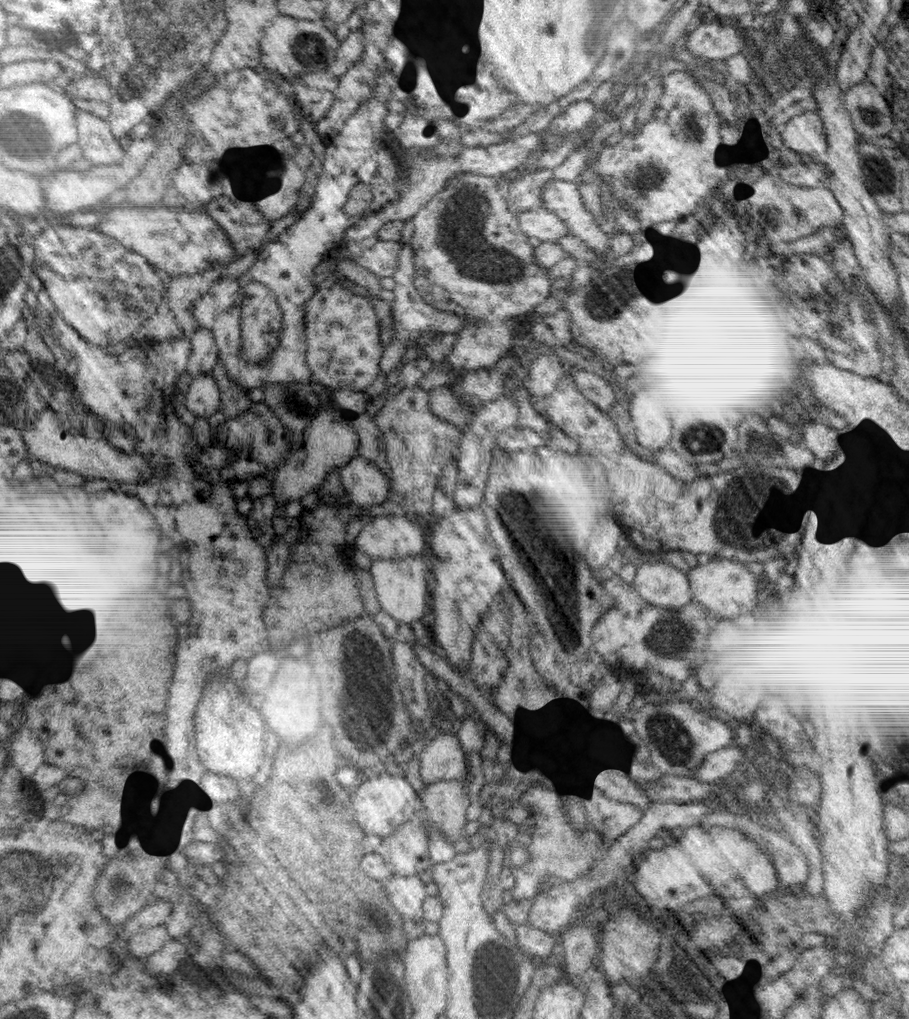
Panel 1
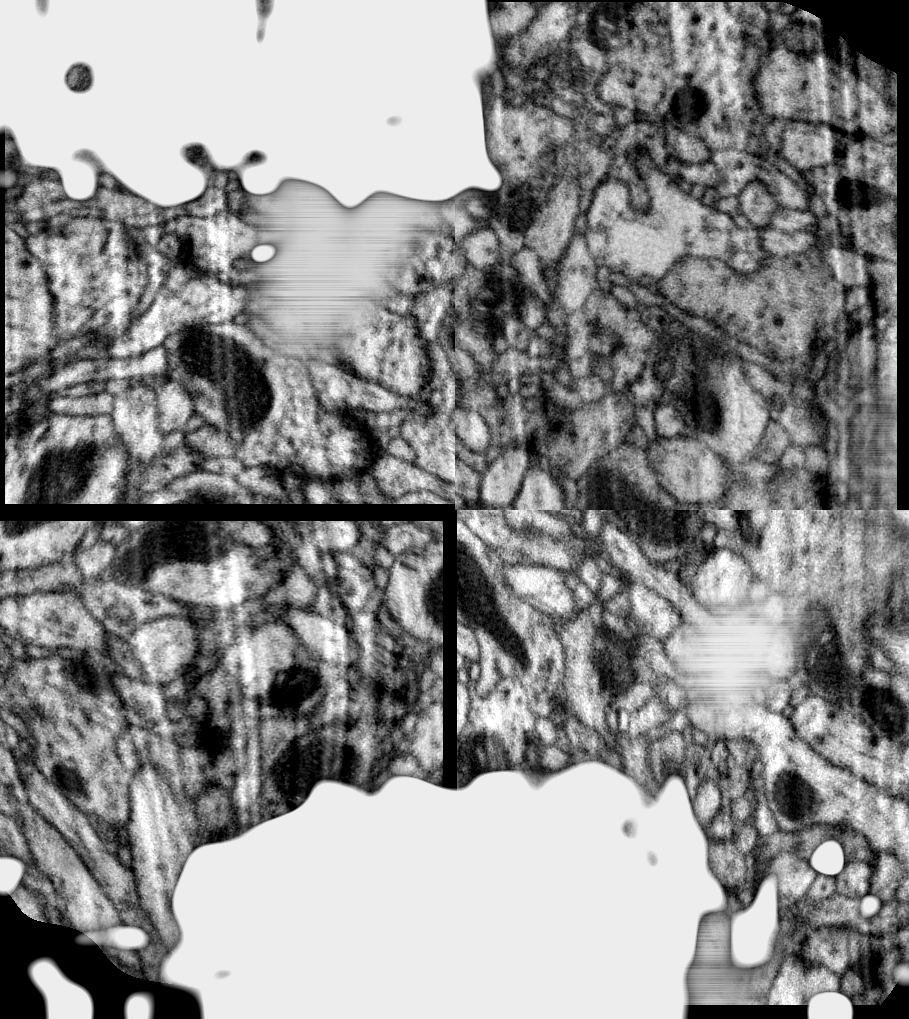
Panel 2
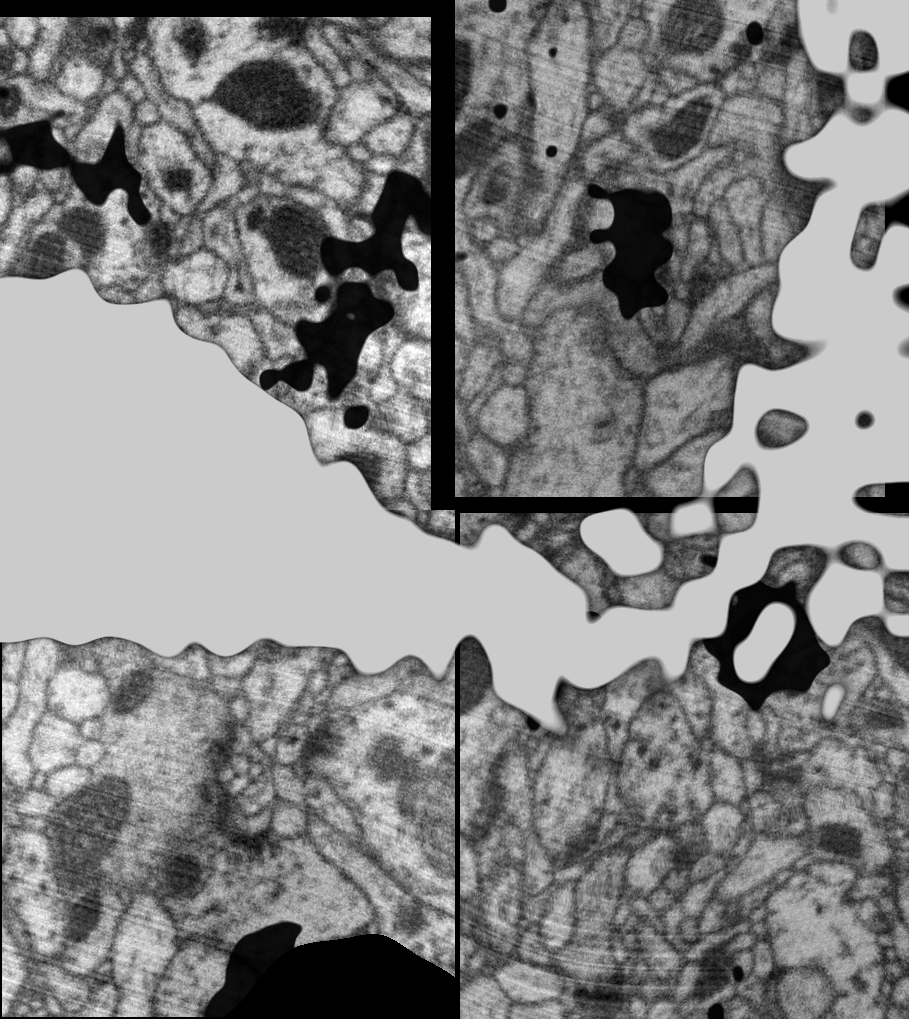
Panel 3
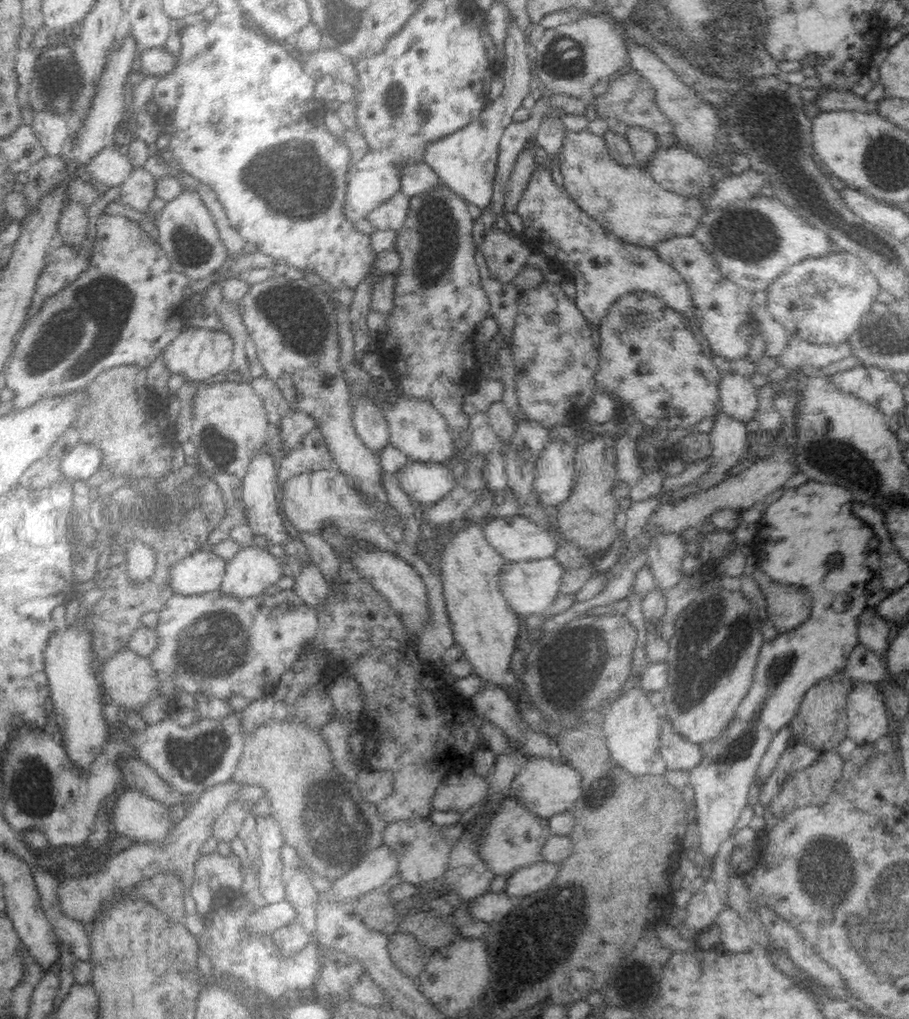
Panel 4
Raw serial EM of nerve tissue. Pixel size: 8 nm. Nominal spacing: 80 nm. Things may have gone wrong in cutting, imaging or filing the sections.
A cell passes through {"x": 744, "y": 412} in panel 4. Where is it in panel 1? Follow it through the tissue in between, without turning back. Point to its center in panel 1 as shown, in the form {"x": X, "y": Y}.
{"x": 202, "y": 358}

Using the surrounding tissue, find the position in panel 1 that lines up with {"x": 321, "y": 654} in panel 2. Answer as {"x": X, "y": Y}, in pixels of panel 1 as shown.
{"x": 667, "y": 438}

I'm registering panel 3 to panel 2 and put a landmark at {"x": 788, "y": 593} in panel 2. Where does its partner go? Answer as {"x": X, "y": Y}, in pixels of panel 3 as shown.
{"x": 109, "y": 758}

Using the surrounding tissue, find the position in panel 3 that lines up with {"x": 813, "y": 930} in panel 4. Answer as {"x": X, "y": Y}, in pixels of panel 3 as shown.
{"x": 370, "y": 817}

